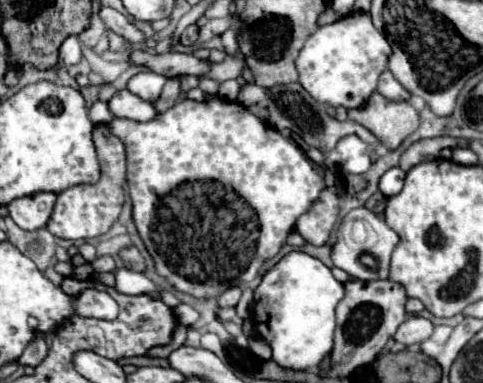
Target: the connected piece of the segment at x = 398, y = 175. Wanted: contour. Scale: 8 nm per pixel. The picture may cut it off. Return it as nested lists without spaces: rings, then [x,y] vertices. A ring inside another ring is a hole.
[[[393,167],[389,169],[381,181],[379,181],[379,191],[387,197],[391,195],[397,195],[401,189],[403,189],[403,181],[405,181],[405,171],[401,167]]]

